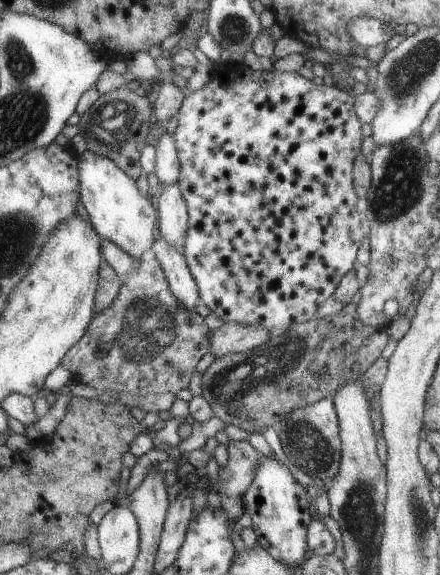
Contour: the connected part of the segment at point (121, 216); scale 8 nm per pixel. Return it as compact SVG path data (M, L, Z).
M83 150L77 165L80 202L87 212L89 224L101 239L112 241L139 263L139 258L155 239L155 206L139 194L135 180L107 156Z

